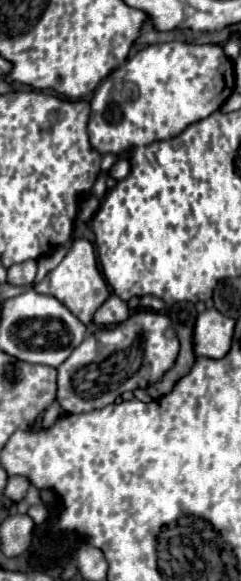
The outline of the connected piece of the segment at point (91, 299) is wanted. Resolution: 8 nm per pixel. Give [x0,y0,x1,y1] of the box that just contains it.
[35,239,111,325]

